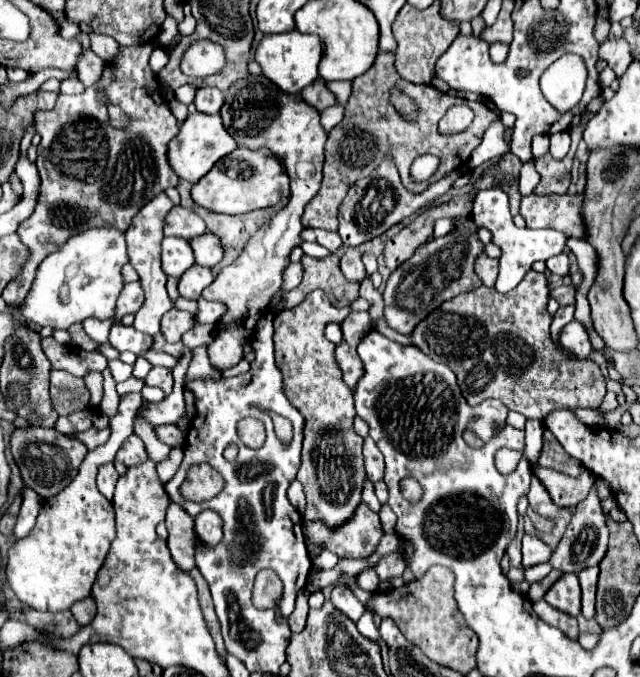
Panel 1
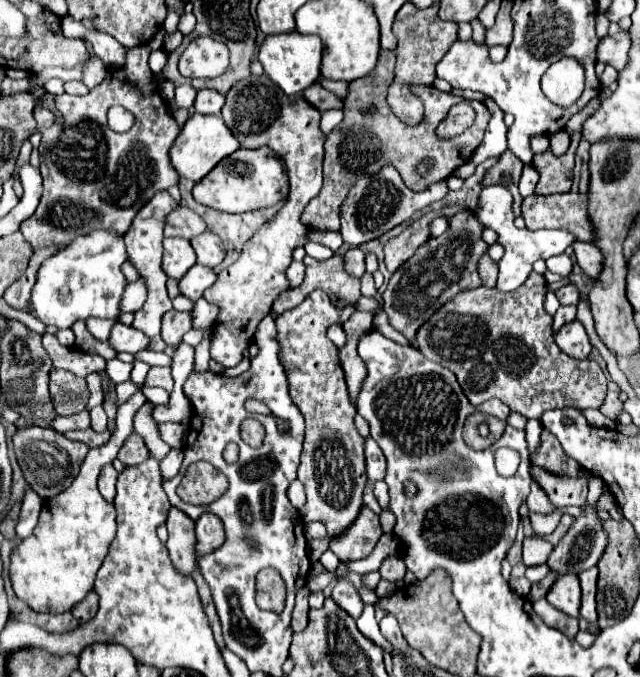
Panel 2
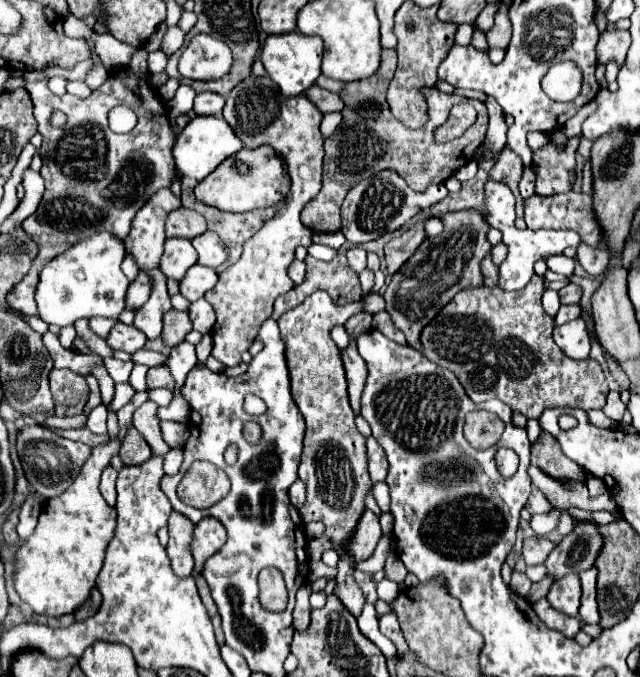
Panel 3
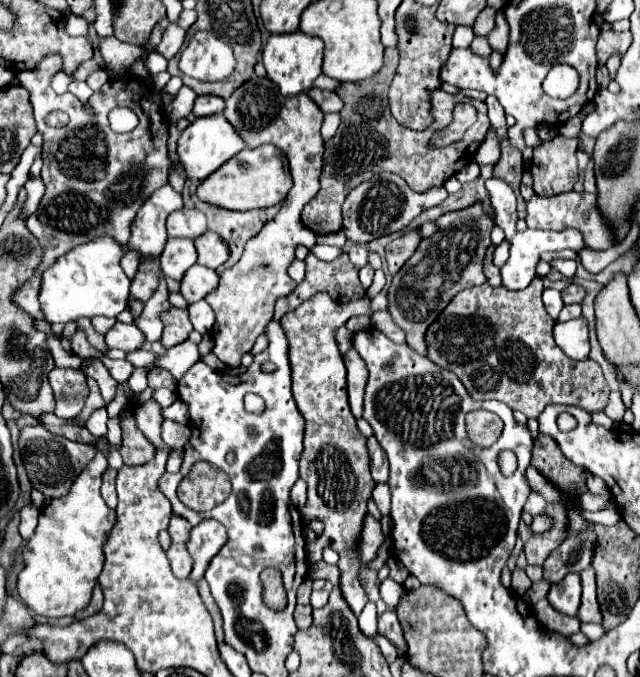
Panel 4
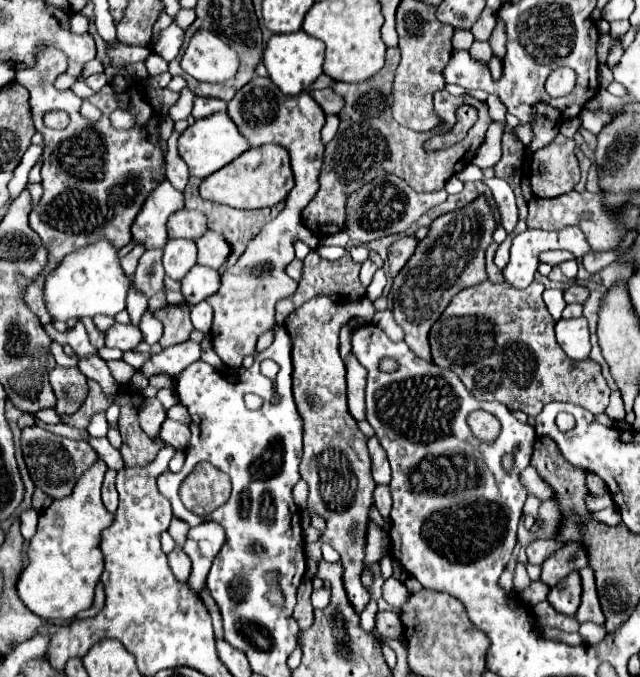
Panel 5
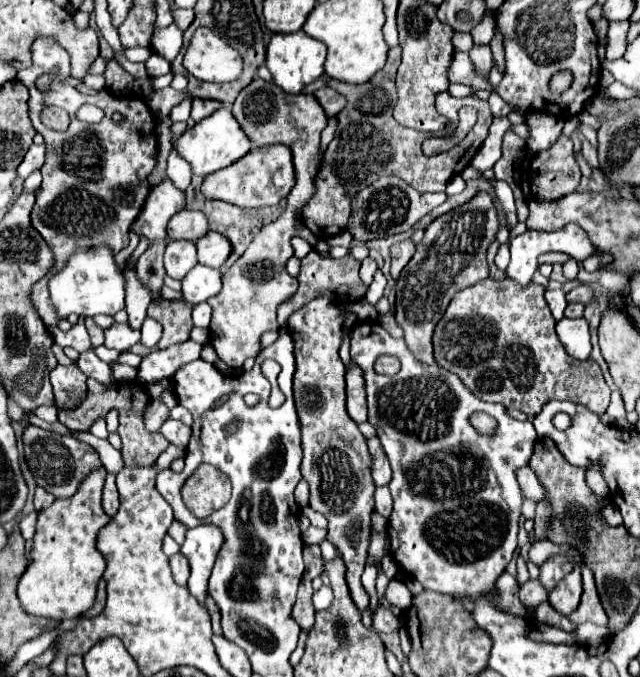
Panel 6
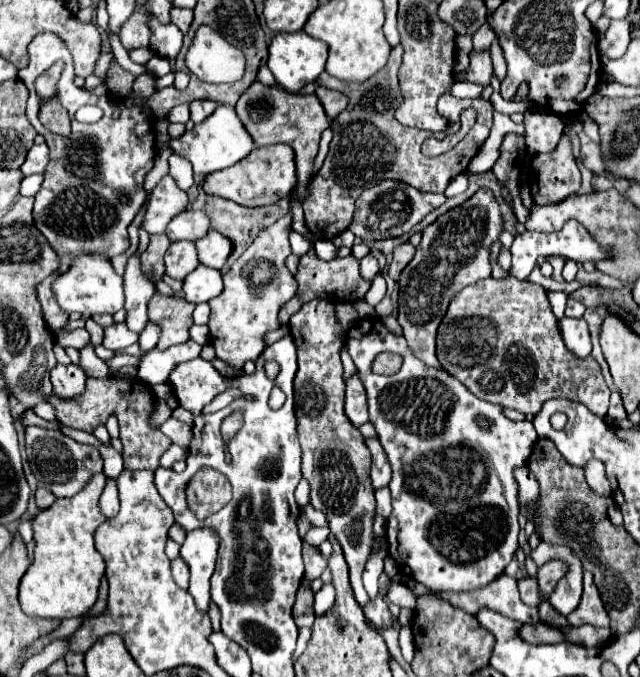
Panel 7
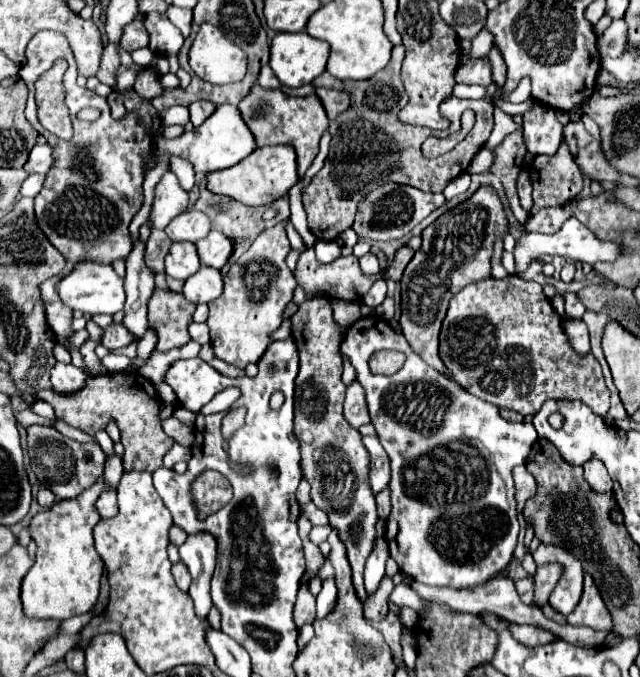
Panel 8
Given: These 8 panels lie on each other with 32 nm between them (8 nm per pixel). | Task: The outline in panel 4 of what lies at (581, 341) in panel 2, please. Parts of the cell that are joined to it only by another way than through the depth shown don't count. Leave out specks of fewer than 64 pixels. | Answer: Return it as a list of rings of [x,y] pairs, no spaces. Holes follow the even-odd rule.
[[[582,316],[576,320],[568,320],[568,322],[556,322],[556,326],[554,326],[556,344],[572,360],[588,358],[590,342],[588,342],[588,334],[584,334],[584,330],[586,330],[586,326],[582,322]]]

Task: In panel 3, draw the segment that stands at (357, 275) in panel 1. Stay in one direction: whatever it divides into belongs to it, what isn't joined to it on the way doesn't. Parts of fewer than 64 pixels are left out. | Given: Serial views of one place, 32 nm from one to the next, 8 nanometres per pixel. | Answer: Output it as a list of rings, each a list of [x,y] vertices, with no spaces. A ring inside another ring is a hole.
[[[352,246],[348,252],[348,262],[356,272],[362,272],[366,268],[366,250],[362,246]]]

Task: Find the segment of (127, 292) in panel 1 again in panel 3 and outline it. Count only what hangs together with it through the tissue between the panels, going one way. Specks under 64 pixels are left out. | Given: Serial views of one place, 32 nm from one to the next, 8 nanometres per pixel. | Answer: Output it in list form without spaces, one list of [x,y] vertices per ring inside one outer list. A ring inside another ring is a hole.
[[[140,270],[136,280],[130,284],[128,296],[126,296],[126,310],[134,310],[134,306],[138,308],[138,306],[142,306],[148,300],[148,296],[152,292],[152,282],[148,278],[150,276]]]

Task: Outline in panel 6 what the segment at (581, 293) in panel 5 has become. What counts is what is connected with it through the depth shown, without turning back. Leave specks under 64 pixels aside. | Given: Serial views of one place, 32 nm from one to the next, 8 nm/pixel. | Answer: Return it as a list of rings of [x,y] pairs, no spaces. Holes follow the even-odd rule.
[[[582,284],[582,286],[574,288],[572,292],[568,292],[568,294],[566,294],[566,300],[570,300],[570,302],[582,302],[582,304],[590,304],[590,302],[594,300],[594,290],[592,290],[590,286]]]

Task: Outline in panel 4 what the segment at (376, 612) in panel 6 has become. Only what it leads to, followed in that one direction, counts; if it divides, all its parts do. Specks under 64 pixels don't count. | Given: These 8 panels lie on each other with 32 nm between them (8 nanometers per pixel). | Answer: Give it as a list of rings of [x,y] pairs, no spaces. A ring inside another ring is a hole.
[[[388,610],[388,612],[384,612],[384,614],[378,614],[378,632],[380,632],[382,636],[386,636],[390,642],[398,644],[400,648],[404,648],[404,650],[408,648],[404,636],[402,636],[402,628],[400,628],[400,622],[398,622],[396,612]]]

